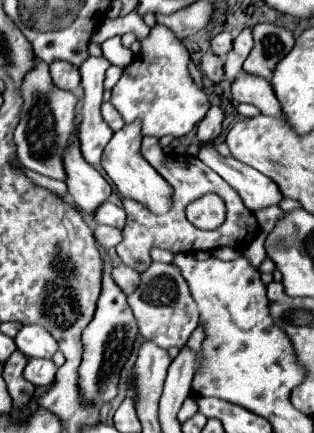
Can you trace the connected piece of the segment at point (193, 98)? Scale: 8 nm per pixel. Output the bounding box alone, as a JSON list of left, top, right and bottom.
[112,24,210,138]

